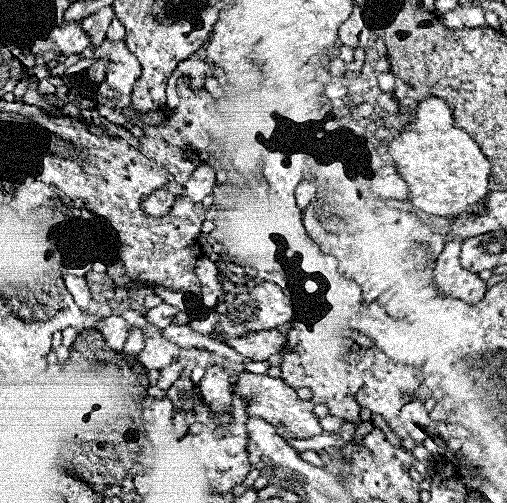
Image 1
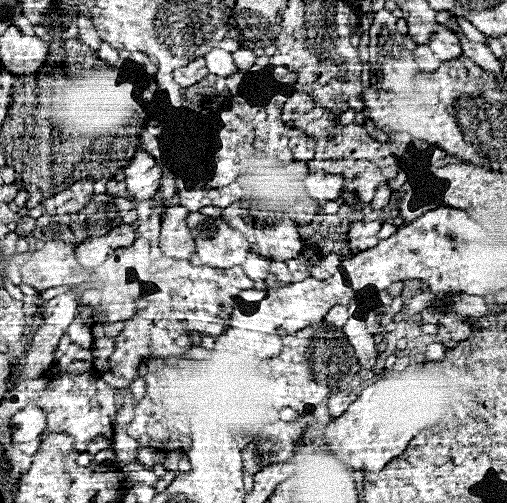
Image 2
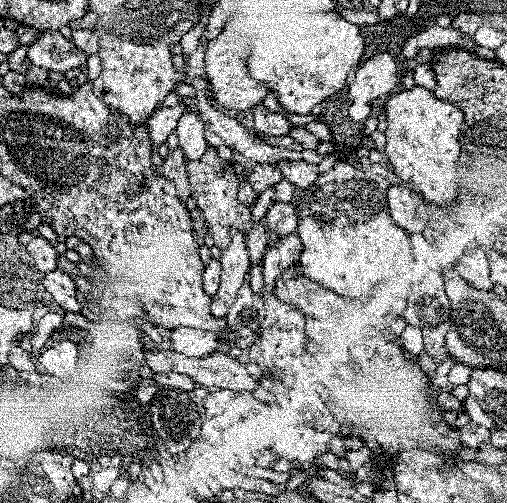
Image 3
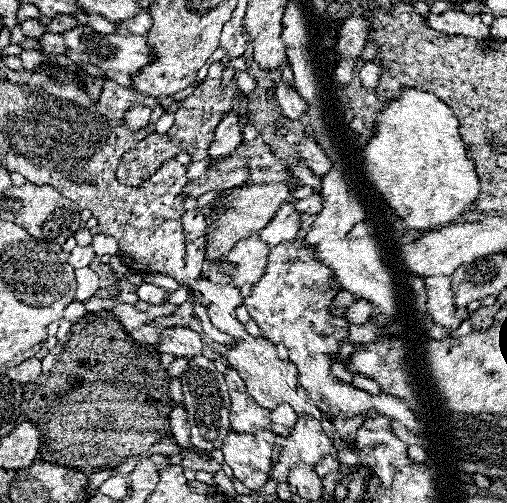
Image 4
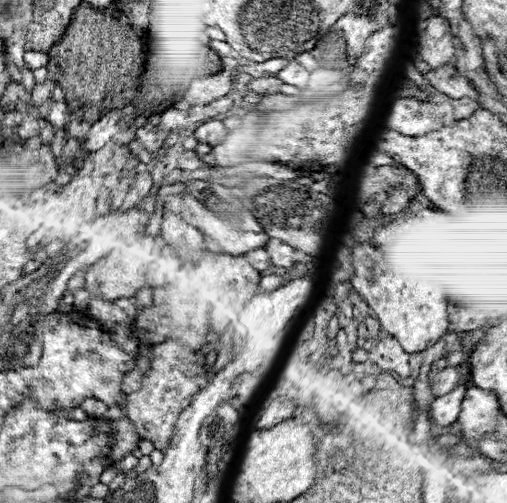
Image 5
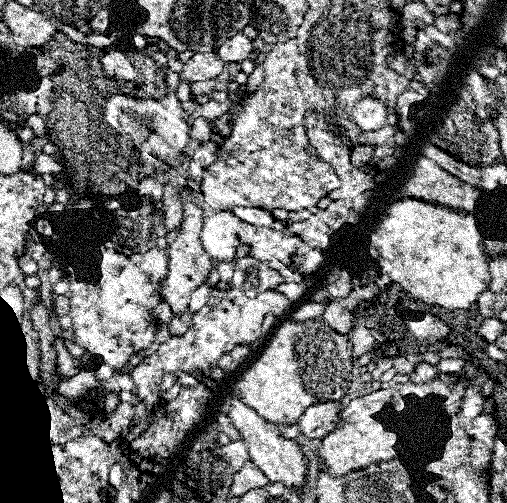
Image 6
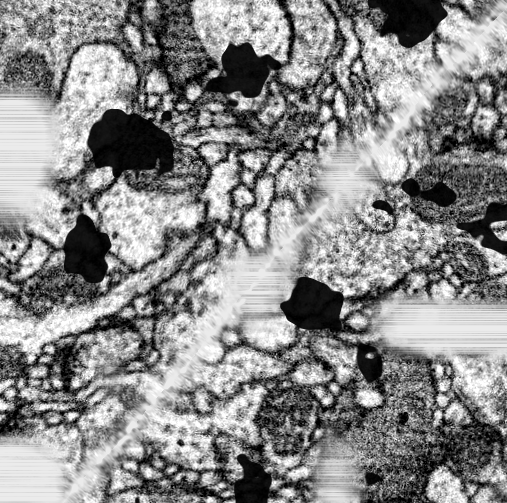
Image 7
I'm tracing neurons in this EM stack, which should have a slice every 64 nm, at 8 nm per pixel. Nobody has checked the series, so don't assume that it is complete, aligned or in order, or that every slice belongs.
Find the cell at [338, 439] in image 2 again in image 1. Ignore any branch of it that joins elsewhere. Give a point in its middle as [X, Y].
[443, 159]

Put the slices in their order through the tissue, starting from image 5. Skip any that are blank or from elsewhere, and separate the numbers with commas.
5, 1, 2, 4, 7, 6, 3

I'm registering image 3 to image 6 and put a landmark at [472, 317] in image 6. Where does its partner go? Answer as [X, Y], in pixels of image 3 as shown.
[373, 35]

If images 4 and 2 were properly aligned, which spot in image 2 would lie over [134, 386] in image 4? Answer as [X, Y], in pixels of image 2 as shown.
[88, 153]

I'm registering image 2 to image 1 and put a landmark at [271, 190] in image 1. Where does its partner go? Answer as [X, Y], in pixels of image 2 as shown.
[331, 277]

